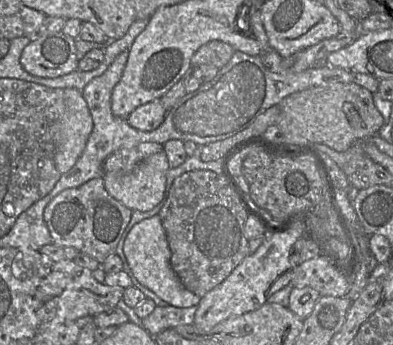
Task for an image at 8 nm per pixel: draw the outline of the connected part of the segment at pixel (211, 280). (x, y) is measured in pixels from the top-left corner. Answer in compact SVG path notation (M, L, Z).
M193 170L178 176L158 215L171 251L171 267L186 289L199 297L222 283L250 254L244 235L248 215L222 173Z

